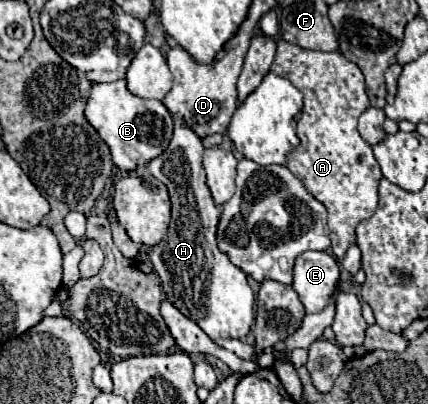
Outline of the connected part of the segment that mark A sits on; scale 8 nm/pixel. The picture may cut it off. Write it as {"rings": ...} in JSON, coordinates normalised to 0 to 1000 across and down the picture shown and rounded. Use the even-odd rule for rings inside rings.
{"rings":[[[661,94],[647,104],[647,139],[633,178],[680,198],[708,233],[708,272],[694,302],[699,361],[675,376],[671,416],[764,515],[773,624],[797,644],[815,604],[829,599],[834,554],[876,525],[881,460],[895,441],[867,361],[834,322],[834,292],[862,267],[853,193],[839,163],[815,153],[792,124],[708,124]]]}

